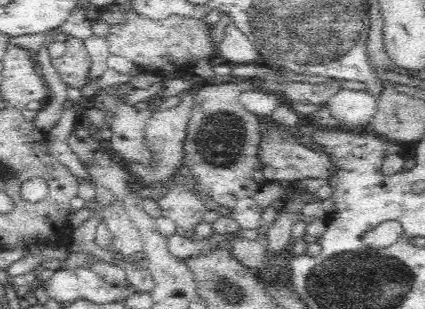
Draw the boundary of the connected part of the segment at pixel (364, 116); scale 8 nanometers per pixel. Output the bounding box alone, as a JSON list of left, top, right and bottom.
[327,89,377,122]

